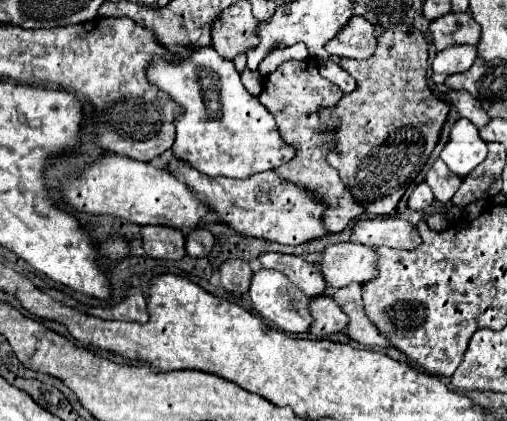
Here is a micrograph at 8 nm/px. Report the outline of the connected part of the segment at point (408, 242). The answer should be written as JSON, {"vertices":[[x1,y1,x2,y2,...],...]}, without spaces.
{"vertices":[[381,218,381,220,359,220,353,228,353,242,367,246,389,246,401,250,413,250,421,244,421,236,409,220]]}

